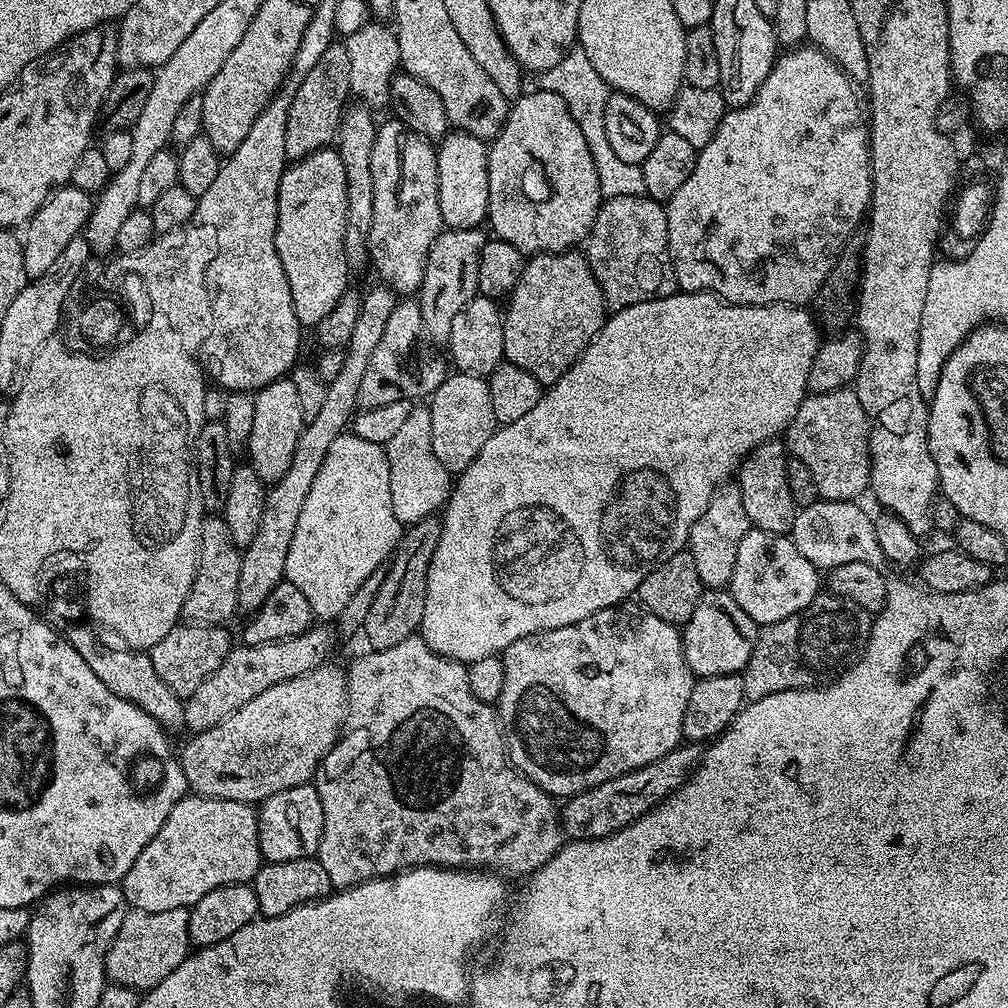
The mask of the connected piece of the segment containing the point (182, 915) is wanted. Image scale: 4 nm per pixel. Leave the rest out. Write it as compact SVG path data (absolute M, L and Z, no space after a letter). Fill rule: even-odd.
M175 908L169 912L128 910L122 918L121 929L105 954L104 971L107 979L127 988L147 990L162 982L166 974L178 970L178 966L182 966L182 962L190 955L188 914L187 908Z

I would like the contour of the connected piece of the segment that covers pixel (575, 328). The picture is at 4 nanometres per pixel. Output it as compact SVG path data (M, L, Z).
M580 250L536 254L525 263L522 278L507 297L504 312L504 360L522 366L526 374L534 374L541 386L551 386L570 370L570 366L584 352L590 334L599 332L606 319L604 295L588 265L587 255Z

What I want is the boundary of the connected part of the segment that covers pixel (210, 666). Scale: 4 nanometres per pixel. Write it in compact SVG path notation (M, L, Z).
M181 622L162 638L150 650L154 670L158 670L158 678L174 690L174 694L181 698L187 698L222 666L222 662L228 657L229 652L234 647L232 636L227 632L227 627L218 624L194 624L191 622Z

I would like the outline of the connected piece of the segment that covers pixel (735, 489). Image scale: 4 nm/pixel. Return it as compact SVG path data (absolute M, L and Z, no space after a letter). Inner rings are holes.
M725 482L717 486L706 506L706 510L702 514L702 518L698 518L698 522L694 522L687 542L687 547L694 558L694 566L698 566L698 578L704 583L705 589L720 590L731 585L732 575L734 574L734 561L738 559L738 546L749 530L748 515L746 514L746 506L742 506L739 483Z

